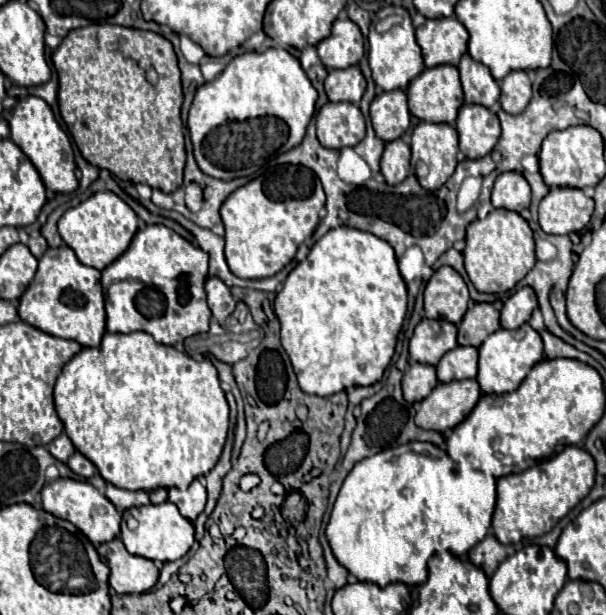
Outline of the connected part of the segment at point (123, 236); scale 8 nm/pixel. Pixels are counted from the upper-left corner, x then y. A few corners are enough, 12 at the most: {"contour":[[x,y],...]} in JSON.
{"contour":[[96,192],[58,220],[82,264],[104,270],[126,252],[136,212]]}

